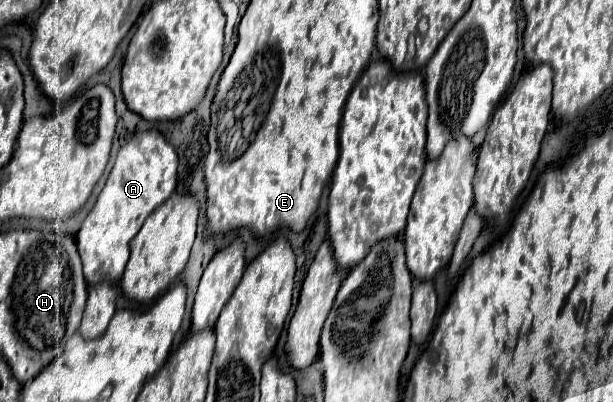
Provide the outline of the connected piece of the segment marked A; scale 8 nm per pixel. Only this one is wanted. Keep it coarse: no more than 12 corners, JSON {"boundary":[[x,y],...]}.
{"boundary":[[159,131],[119,149],[77,233],[83,273],[121,279],[129,241],[177,187]]}

